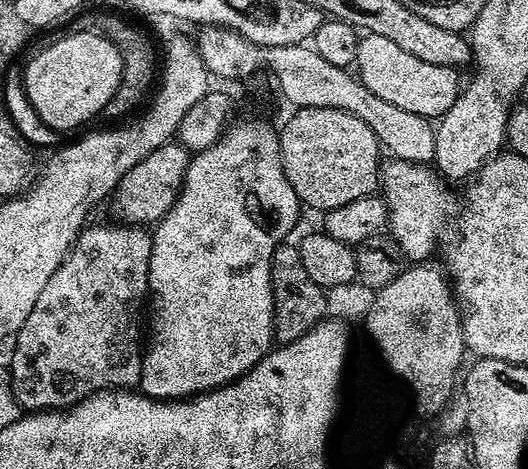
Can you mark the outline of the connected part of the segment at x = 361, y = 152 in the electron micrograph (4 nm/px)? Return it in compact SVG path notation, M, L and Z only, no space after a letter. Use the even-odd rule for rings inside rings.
M296 108L291 113L288 123L278 130L280 155L286 180L290 180L290 188L294 188L305 207L313 206L319 212L327 212L342 208L342 204L350 204L350 200L377 193L382 169L382 147L363 120L358 120L358 116L350 116L350 112L342 112L338 108Z

